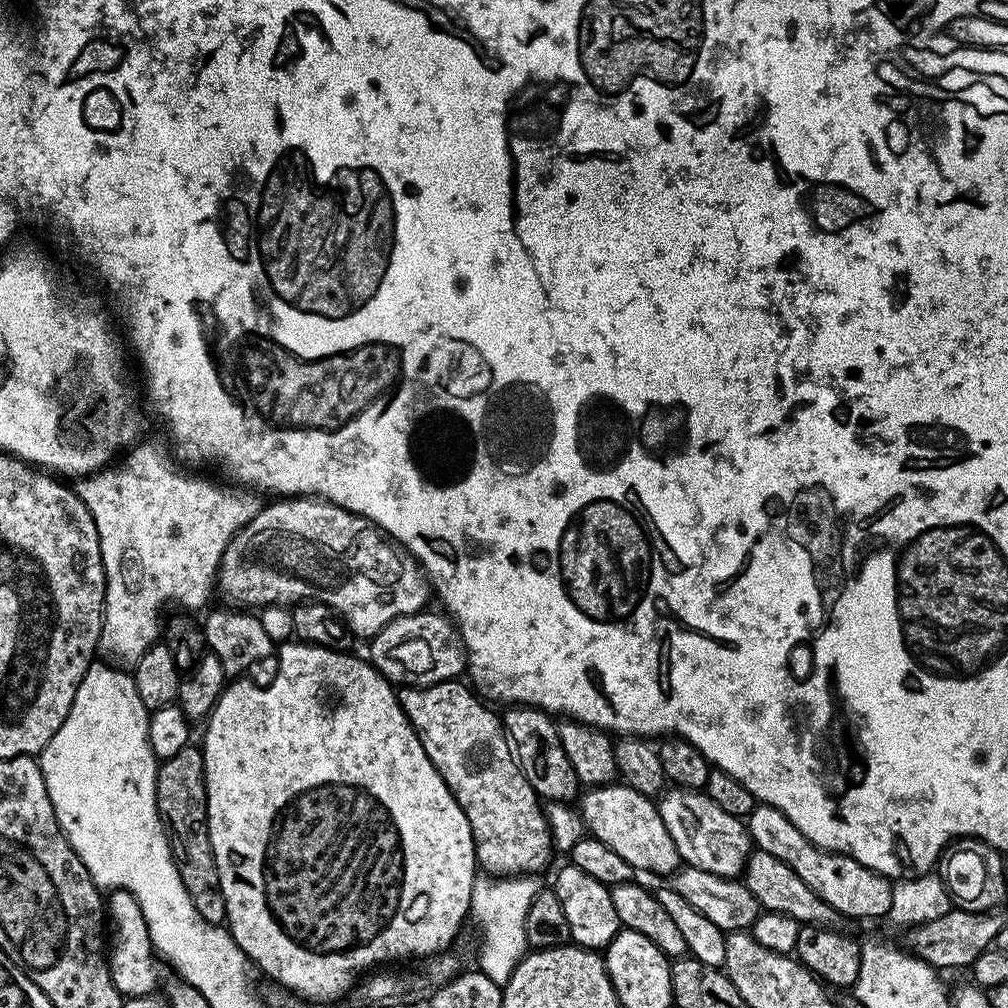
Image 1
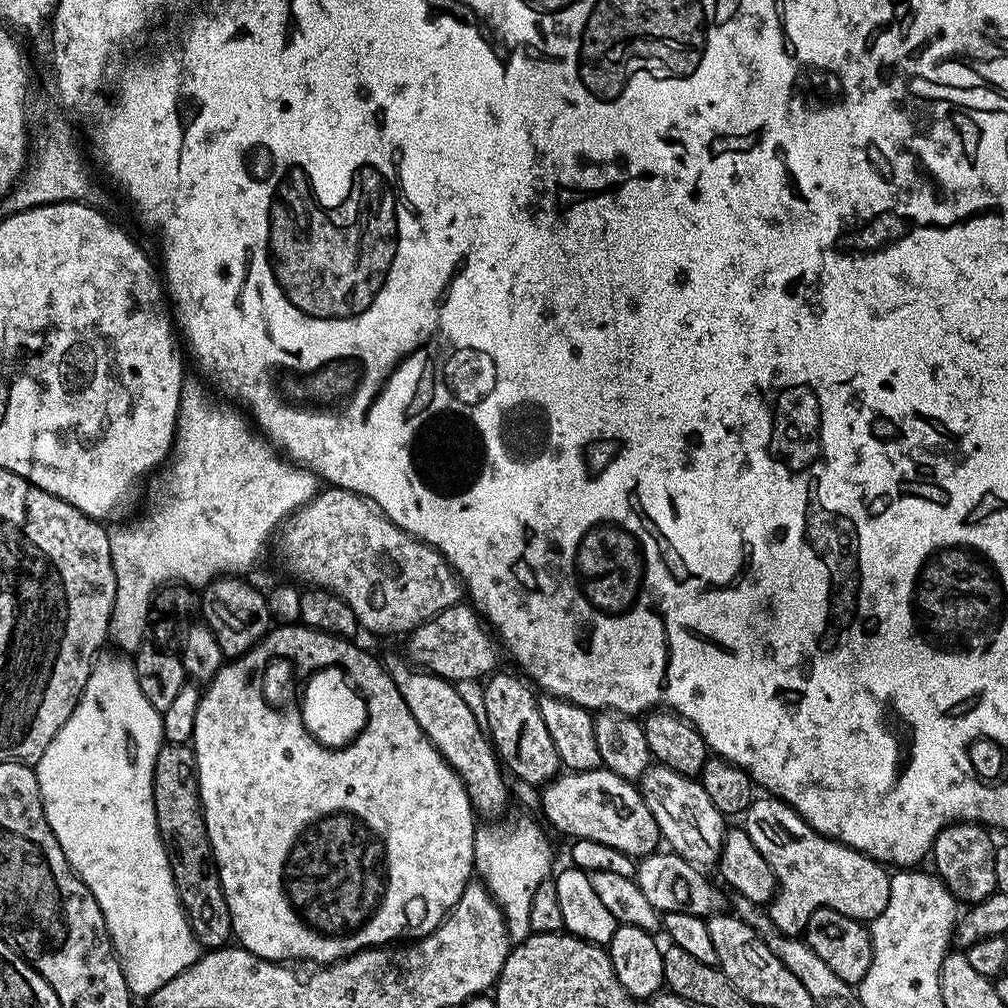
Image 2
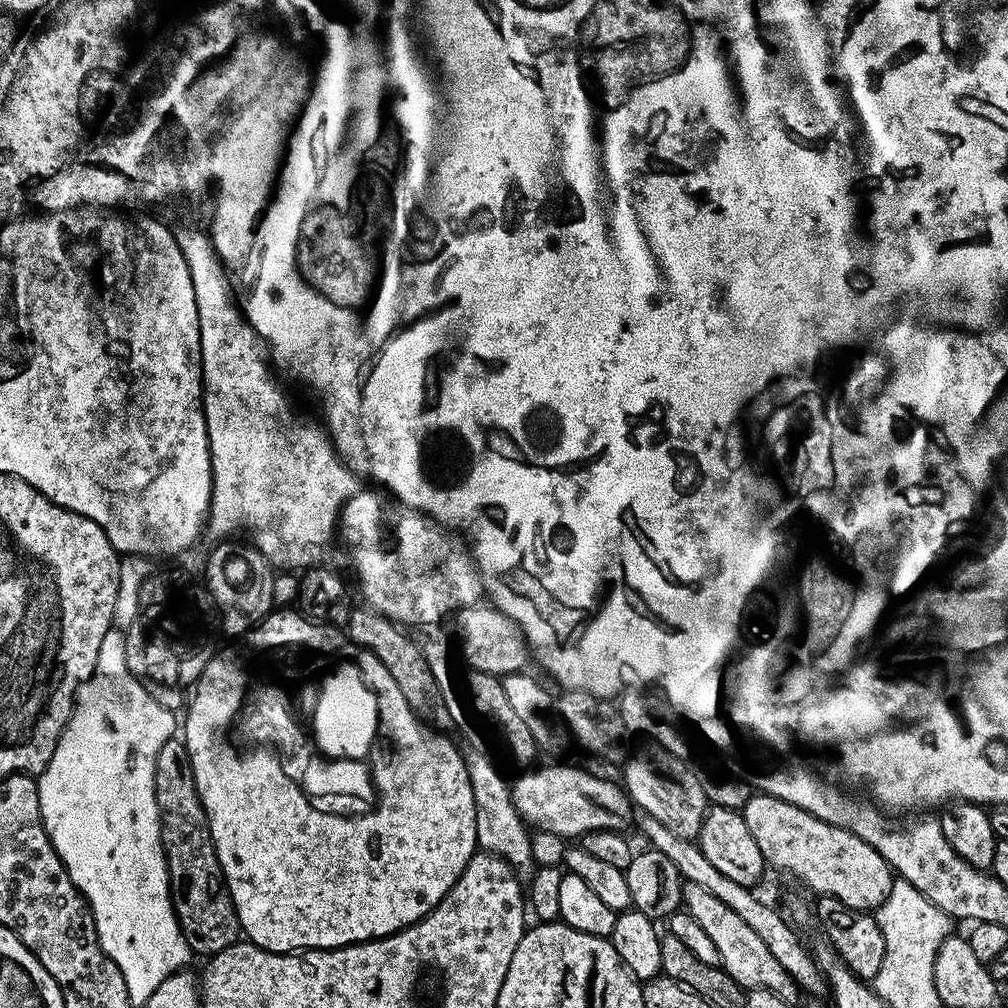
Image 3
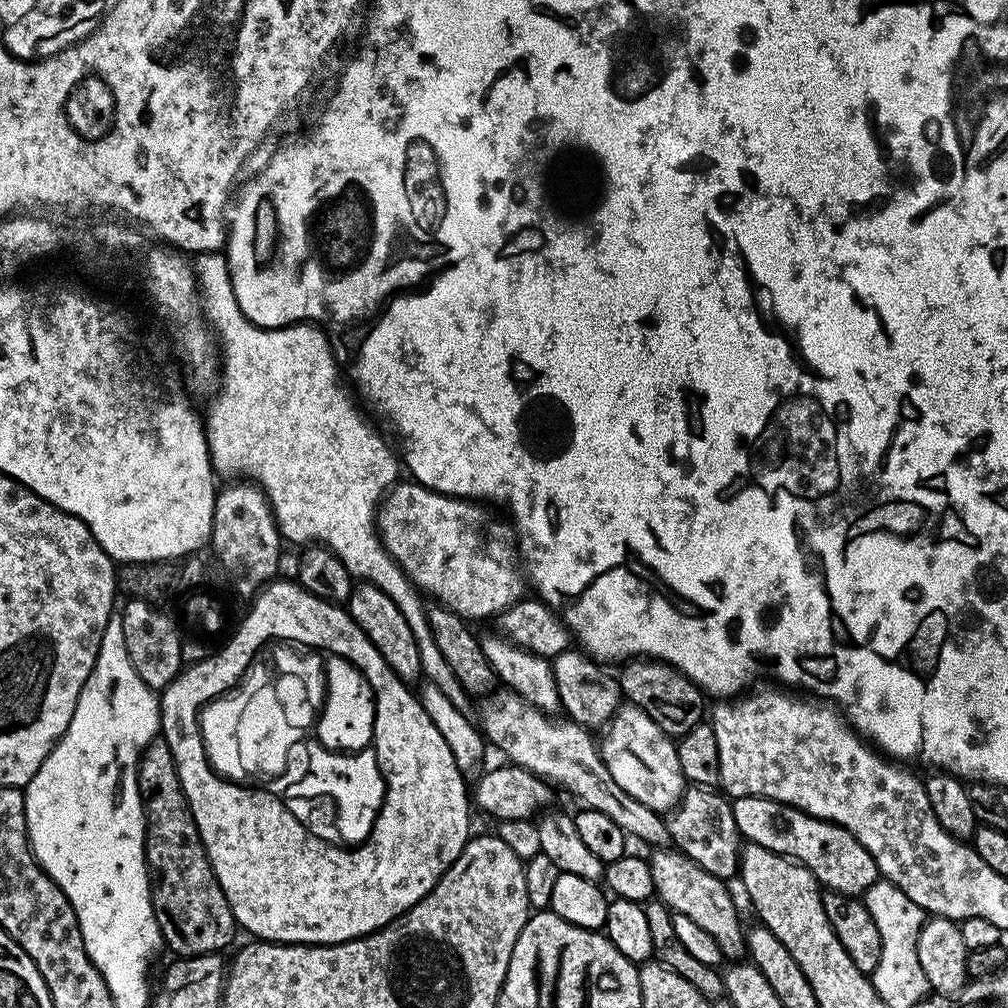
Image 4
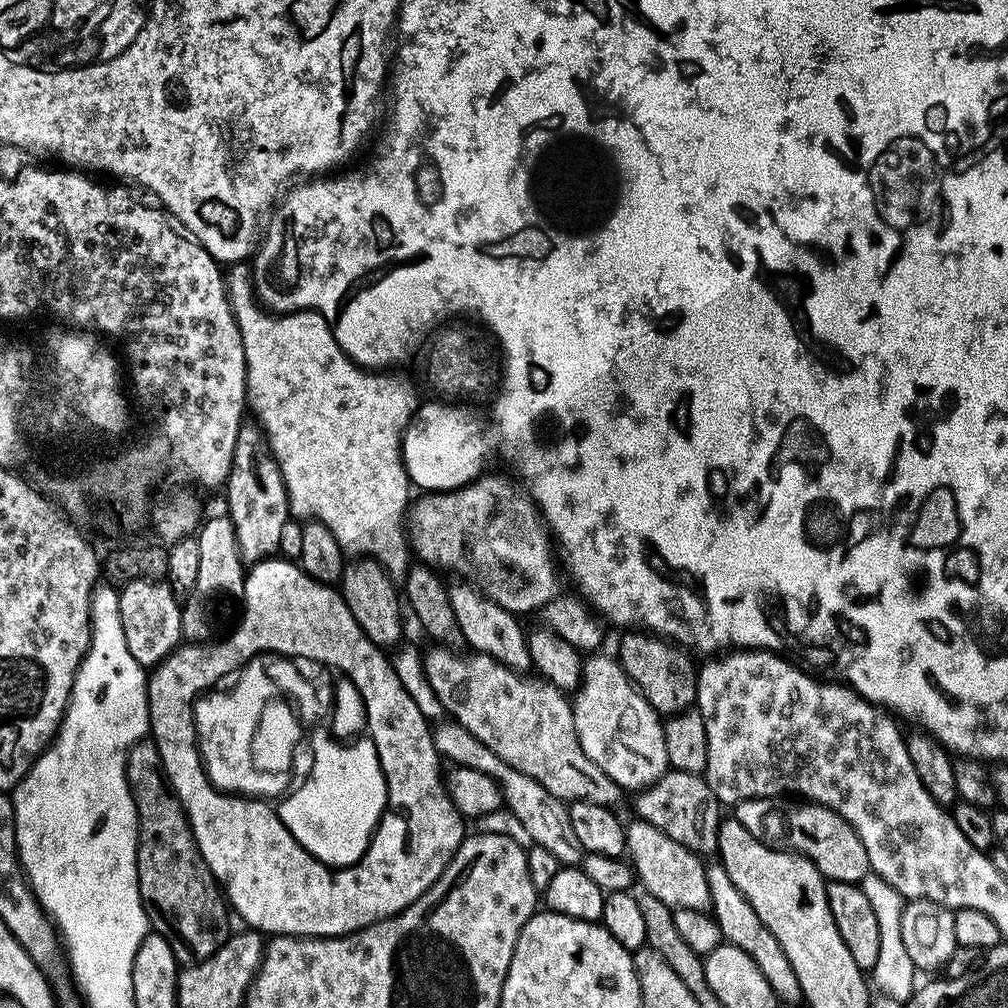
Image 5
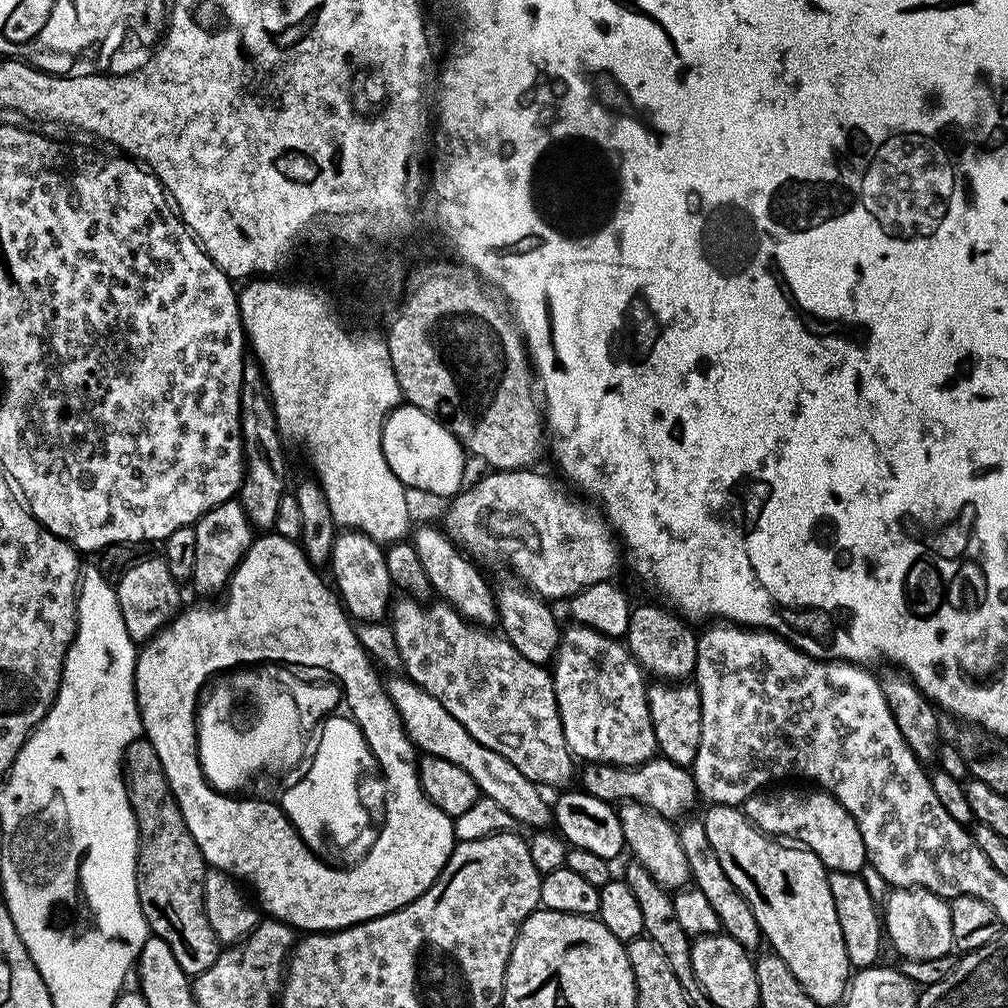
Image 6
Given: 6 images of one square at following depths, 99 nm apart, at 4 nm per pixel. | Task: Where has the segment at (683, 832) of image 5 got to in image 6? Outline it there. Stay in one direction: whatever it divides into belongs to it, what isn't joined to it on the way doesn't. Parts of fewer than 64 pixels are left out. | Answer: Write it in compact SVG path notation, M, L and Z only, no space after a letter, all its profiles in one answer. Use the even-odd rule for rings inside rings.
M663 758L647 760L644 764L635 768L621 768L614 764L597 764L595 762L585 763L583 767L584 769L581 772L579 769L578 772L578 784L580 780L579 787L594 798L605 800L606 803L611 805L615 805L617 802L637 800L639 804L650 806L650 810L654 810L658 814L662 814L666 819L676 822L681 818L687 817L691 813L688 811L695 806L696 800L698 801L696 779L692 777L691 771L685 765L675 764Z

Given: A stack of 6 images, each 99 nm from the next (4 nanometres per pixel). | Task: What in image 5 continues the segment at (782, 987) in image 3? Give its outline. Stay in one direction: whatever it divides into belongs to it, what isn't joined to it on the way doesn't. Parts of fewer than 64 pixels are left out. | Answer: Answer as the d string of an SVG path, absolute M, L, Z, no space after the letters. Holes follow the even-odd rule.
M639 818L633 821L626 828L626 852L630 857L635 879L644 884L646 890L654 894L654 898L662 898L662 902L666 902L666 906L672 909L709 911L712 902L710 886L704 873L705 861L686 846L674 842L670 834L662 834L658 826L650 826L650 822Z

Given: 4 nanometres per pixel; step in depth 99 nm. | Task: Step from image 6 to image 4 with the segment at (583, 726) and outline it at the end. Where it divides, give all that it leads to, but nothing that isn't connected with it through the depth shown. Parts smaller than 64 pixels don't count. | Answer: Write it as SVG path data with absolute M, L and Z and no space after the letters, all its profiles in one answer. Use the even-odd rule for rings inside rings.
M627 702L621 703L620 707L612 715L603 729L604 741L599 741L600 757L604 760L606 770L610 770L610 778L630 794L630 798L638 798L642 806L650 806L650 810L661 814L668 814L680 803L681 796L684 795L686 781L682 774L682 766L678 766L678 750L676 749L676 740L666 735L661 728L643 712L638 706Z

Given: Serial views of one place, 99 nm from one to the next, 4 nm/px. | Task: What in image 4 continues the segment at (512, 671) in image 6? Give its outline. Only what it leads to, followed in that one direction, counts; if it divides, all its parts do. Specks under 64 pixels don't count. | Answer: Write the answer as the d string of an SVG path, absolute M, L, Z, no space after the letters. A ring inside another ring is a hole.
M496 690L483 697L478 704L478 727L487 743L495 750L504 750L509 761L517 768L525 768L553 785L561 784L572 796L581 800L584 808L593 808L606 818L614 818L622 826L624 835L633 841L664 846L669 843L668 823L661 813L642 806L638 798L630 798L606 770L593 733L583 724L567 718L557 718L547 712L539 712L517 692ZM560 719L560 720L556 720ZM556 783L556 784L555 784ZM636 839L636 840L635 840Z

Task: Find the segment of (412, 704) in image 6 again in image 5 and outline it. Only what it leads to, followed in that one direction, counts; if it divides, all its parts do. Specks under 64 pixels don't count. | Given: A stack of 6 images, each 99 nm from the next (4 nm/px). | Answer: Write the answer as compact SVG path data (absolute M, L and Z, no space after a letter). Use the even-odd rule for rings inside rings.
M455 722L447 723L435 725L432 734L432 741L441 757L445 761L453 760L451 762L453 765L482 770L482 774L494 778L502 789L503 807L512 812L514 818L519 818L526 825L533 844L550 850L550 854L554 854L554 858L558 858L558 862L562 866L579 865L586 853L582 842L578 842L578 834L574 834L574 826L570 826L568 804L559 800L554 794L550 794L550 790L546 790L546 786L534 782L534 778L514 770L514 766L499 760L494 754L494 750L490 750L485 744L478 742L478 738L474 738L474 734L467 732L463 726Z

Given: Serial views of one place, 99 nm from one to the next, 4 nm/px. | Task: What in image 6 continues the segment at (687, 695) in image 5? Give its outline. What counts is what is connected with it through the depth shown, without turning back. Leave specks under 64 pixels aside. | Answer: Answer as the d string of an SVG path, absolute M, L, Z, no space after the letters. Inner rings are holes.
M636 604L629 614L629 626L622 640L649 677L660 682L684 682L696 671L698 632L679 612L660 604Z

